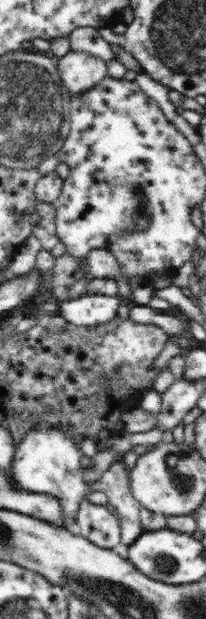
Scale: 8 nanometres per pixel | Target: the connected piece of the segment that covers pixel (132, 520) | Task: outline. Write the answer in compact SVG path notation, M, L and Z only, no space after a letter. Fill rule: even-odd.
M125 460L109 465L101 479L108 502L116 509L116 517L121 526L121 542L129 547L135 538L144 531L140 523L141 502L133 498Z

